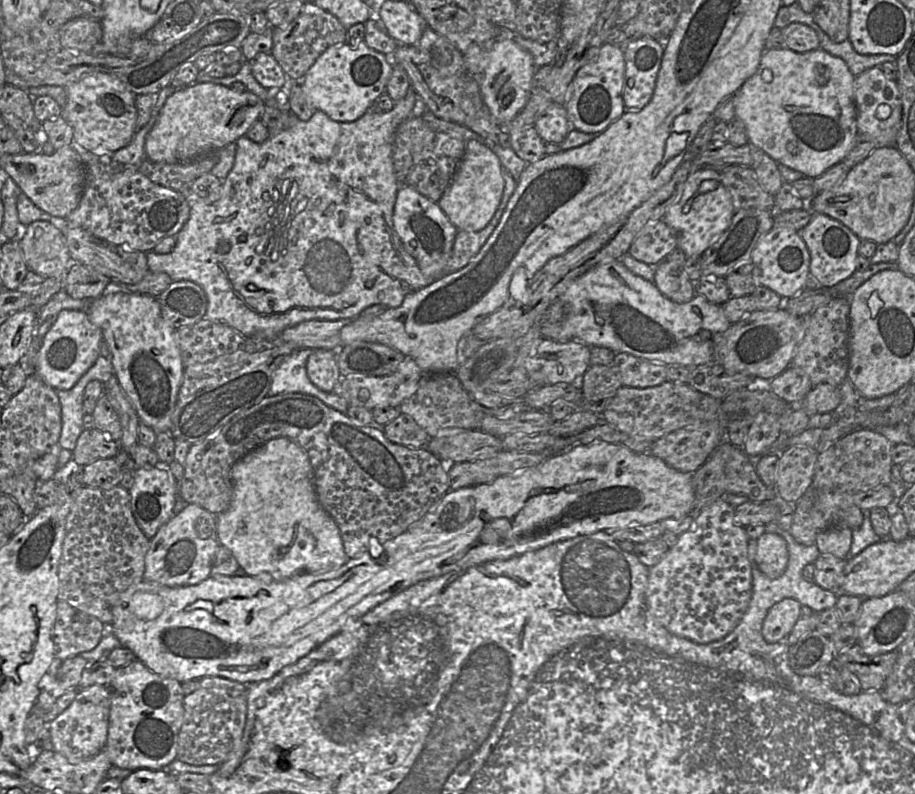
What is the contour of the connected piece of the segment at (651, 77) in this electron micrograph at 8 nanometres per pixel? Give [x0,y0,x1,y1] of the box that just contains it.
[623,36,665,110]

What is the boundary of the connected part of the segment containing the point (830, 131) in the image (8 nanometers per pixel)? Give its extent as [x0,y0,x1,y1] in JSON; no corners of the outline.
[733,48,859,178]

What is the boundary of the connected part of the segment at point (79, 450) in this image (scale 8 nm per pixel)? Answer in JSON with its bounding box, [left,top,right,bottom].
[73,428,120,466]

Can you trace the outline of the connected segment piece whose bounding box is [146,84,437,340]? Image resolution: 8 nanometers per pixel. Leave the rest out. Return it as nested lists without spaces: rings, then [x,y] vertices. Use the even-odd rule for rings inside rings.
[[[410,84],[410,88],[408,89],[405,97],[399,101],[396,101],[395,105],[391,110],[386,112],[371,112],[368,110],[357,120],[352,122],[334,121],[330,119],[325,113],[318,110],[316,110],[313,113],[312,117],[308,121],[301,121],[291,111],[290,126],[281,132],[271,133],[269,138],[263,143],[253,142],[247,136],[243,135],[240,138],[238,138],[235,142],[231,142],[228,145],[220,148],[218,150],[219,160],[216,163],[216,165],[211,169],[210,173],[212,173],[214,176],[222,180],[221,187],[218,190],[216,190],[214,193],[212,193],[210,196],[208,196],[207,198],[201,198],[194,193],[189,194],[189,196],[186,197],[186,200],[190,206],[190,215],[186,223],[183,225],[181,230],[175,236],[175,246],[173,250],[167,254],[157,254],[153,251],[147,252],[146,255],[147,255],[147,263],[148,263],[149,270],[154,272],[165,272],[170,276],[173,282],[180,281],[180,280],[189,280],[200,285],[204,289],[208,298],[208,307],[204,318],[208,320],[224,323],[232,327],[239,333],[241,333],[247,339],[275,340],[283,330],[289,327],[293,327],[301,322],[308,321],[308,320],[336,321],[341,319],[349,319],[349,318],[357,317],[364,309],[376,304],[384,305],[387,308],[399,307],[402,304],[404,298],[408,294],[417,291],[437,280],[432,277],[428,277],[424,275],[420,271],[415,260],[406,251],[404,245],[402,244],[398,234],[394,229],[393,220],[392,220],[396,194],[398,189],[402,185],[396,178],[394,166],[393,166],[393,160],[392,160],[394,135],[398,126],[404,120],[406,120],[411,116],[411,111],[413,109],[416,99],[417,99],[417,93],[415,92],[415,90],[412,88]]]

